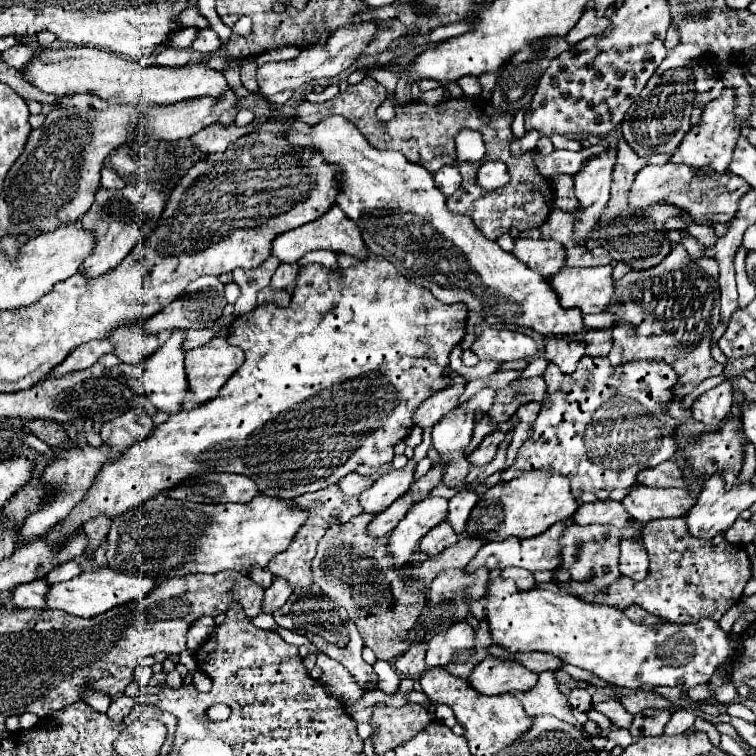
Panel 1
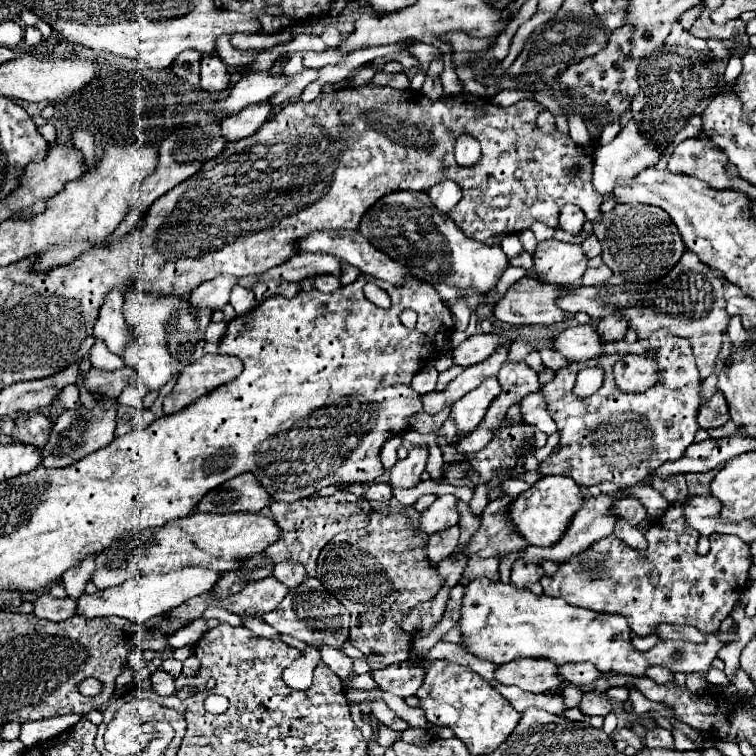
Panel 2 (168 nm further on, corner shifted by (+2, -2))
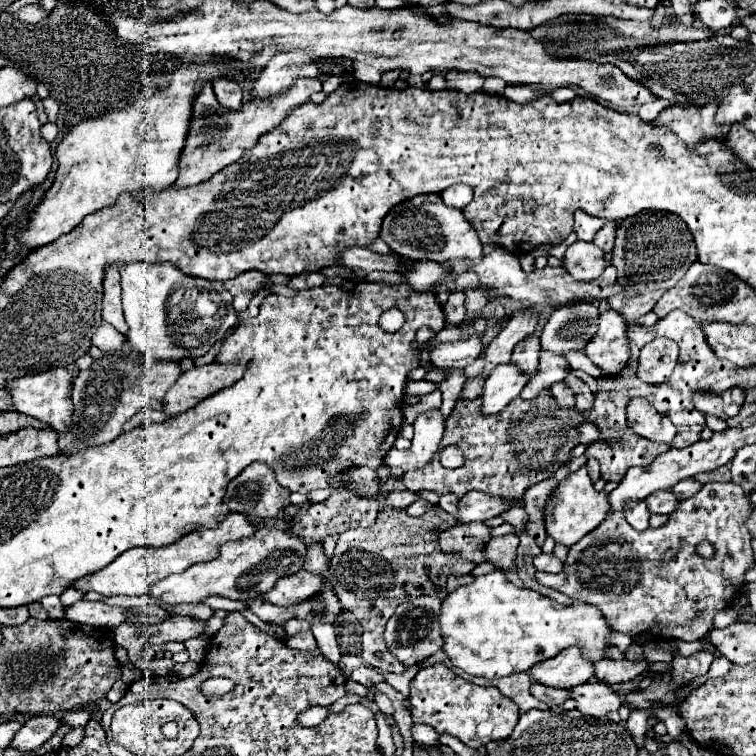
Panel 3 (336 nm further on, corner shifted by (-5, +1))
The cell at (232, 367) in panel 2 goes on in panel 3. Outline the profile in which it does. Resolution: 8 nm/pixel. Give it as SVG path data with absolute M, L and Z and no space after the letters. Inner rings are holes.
M213 362L205 366L195 366L187 370L183 378L179 378L175 386L171 386L171 390L167 390L167 394L161 400L163 412L169 418L179 416L189 408L193 408L195 404L199 404L201 400L213 396L215 392L233 386L239 378L243 378L243 374L245 366L241 364Z

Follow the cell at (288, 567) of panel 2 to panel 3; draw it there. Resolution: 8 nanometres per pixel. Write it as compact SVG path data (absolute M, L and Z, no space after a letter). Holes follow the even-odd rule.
M315 542L309 546L309 552L307 552L307 566L305 570L313 572L313 574L325 574L329 570L329 558L325 556L325 550L323 550L323 542Z

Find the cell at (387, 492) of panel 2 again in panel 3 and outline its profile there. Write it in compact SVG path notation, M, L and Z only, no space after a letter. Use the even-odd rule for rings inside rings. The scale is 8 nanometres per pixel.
M395 490L395 492L387 494L385 500L387 500L387 504L389 504L391 508L395 508L395 510L405 510L407 506L411 506L413 502L419 500L419 494L409 492L409 490Z

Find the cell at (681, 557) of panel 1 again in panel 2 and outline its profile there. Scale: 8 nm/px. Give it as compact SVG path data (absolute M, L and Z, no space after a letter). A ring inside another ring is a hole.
M674 503L666 509L666 513L654 521L654 525L645 533L648 543L646 555L638 555L634 549L628 549L622 541L618 541L614 535L608 535L604 541L598 541L588 549L588 553L582 553L576 557L576 561L568 561L568 565L560 565L560 569L550 575L542 577L540 583L544 587L544 593L550 597L562 597L566 603L576 607L586 607L600 613L620 613L626 617L630 629L636 635L650 635L658 623L672 623L672 625L694 625L702 633L718 631L718 625L724 617L730 615L732 607L738 603L742 591L748 583L748 545L740 541L740 537L710 535L710 551L706 555L696 553L696 545L700 539L700 533L694 529L688 529L684 515L680 513L680 503Z

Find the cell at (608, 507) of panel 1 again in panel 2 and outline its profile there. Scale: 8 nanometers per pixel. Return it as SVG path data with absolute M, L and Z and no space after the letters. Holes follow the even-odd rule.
M624 497L624 499L616 501L614 507L612 507L612 513L618 521L624 519L630 525L638 525L646 519L646 509L642 507L642 503L636 501L636 499L630 499L630 497Z

